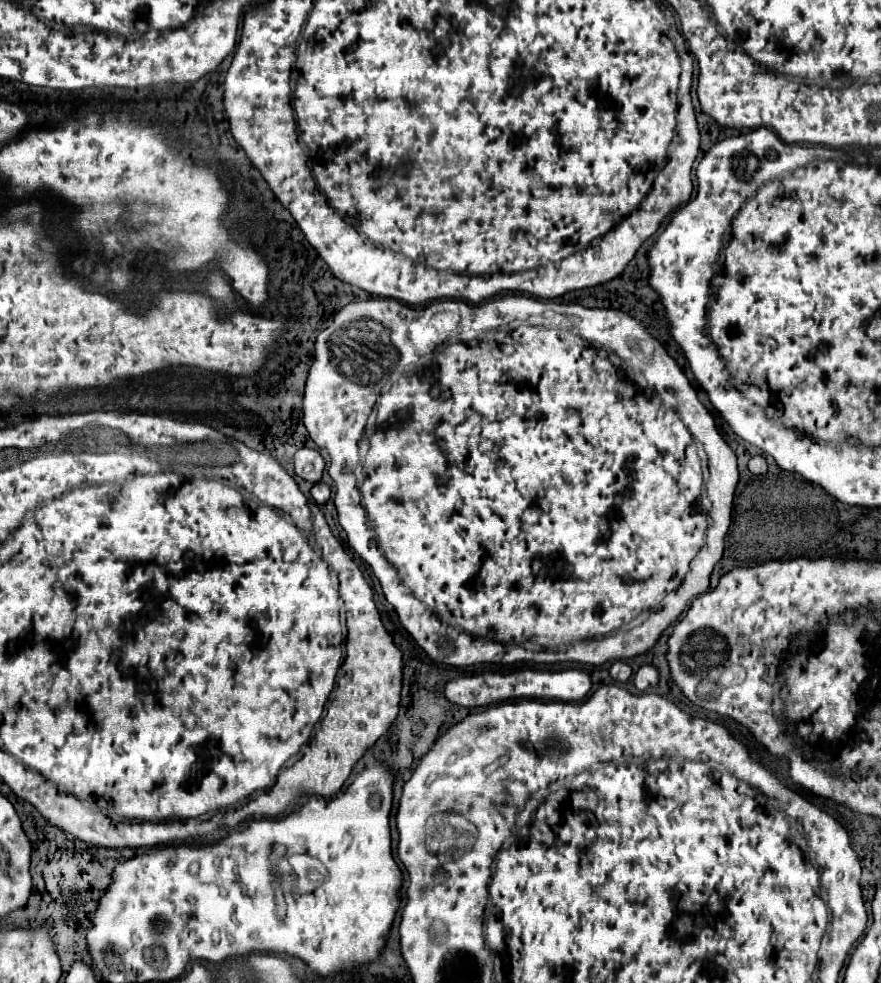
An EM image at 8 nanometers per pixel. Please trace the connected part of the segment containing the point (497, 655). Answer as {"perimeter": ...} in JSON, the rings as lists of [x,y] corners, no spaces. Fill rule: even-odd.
{"perimeter":[[[502,297],[502,299],[492,299],[488,303],[482,303],[482,305],[472,305],[472,303],[466,303],[460,299],[444,299],[444,301],[434,301],[434,303],[428,303],[420,309],[416,307],[408,307],[400,301],[394,301],[394,299],[366,299],[366,301],[358,301],[358,303],[350,303],[346,307],[342,307],[336,317],[334,317],[334,323],[324,329],[320,335],[318,335],[318,341],[316,341],[316,359],[314,359],[314,365],[310,369],[310,375],[308,375],[308,381],[306,381],[306,391],[304,391],[304,425],[312,437],[312,441],[324,449],[330,457],[330,467],[328,467],[328,473],[332,481],[334,481],[334,487],[336,487],[336,497],[334,497],[334,503],[336,503],[336,509],[338,509],[338,521],[340,521],[340,527],[346,531],[346,537],[348,537],[348,545],[352,547],[352,551],[364,561],[368,563],[372,569],[378,569],[380,573],[380,555],[386,555],[386,559],[390,563],[394,563],[394,569],[396,571],[390,571],[390,579],[386,579],[386,575],[378,575],[378,581],[382,591],[385,595],[388,603],[394,605],[398,617],[400,617],[400,623],[404,629],[408,632],[411,638],[428,653],[428,657],[432,661],[438,661],[438,663],[446,663],[446,665],[454,665],[454,667],[466,667],[470,665],[476,665],[476,663],[502,663],[502,664],[514,664],[518,662],[522,663],[555,663],[563,661],[581,662],[583,664],[599,666],[602,663],[608,662],[608,659],[612,661],[626,660],[630,657],[636,657],[644,651],[648,651],[656,641],[658,637],[662,635],[662,631],[678,617],[676,611],[684,611],[686,603],[690,599],[694,599],[696,595],[704,593],[710,585],[710,573],[714,569],[714,565],[722,559],[722,553],[724,553],[724,535],[728,533],[730,527],[730,513],[732,513],[732,501],[734,501],[734,489],[736,489],[736,483],[738,483],[738,469],[736,469],[736,455],[732,453],[732,449],[726,445],[726,441],[720,437],[718,429],[716,429],[716,423],[712,419],[712,415],[708,413],[708,409],[696,399],[696,391],[694,387],[690,385],[690,381],[686,379],[686,375],[681,367],[676,365],[676,361],[666,353],[666,349],[646,333],[646,329],[642,327],[642,323],[638,323],[636,319],[624,315],[622,311],[612,311],[612,309],[586,309],[586,307],[580,307],[576,303],[560,303],[553,300],[538,301],[538,299],[532,299],[532,297]],[[404,427],[406,431],[414,431],[414,435],[430,435],[430,437],[408,437],[404,435]],[[524,645],[540,645],[542,649],[526,649]]]}

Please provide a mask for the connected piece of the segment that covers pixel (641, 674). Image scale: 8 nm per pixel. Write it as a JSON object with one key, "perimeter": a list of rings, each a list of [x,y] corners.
{"perimeter":[[[644,665],[638,669],[636,677],[634,677],[634,685],[638,691],[646,691],[650,687],[658,685],[658,671],[652,665]]]}

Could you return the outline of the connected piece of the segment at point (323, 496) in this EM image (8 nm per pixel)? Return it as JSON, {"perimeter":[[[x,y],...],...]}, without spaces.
{"perimeter":[[[316,483],[310,493],[312,493],[312,497],[314,497],[314,501],[316,501],[318,505],[324,505],[324,503],[328,501],[328,497],[330,497],[330,489],[328,489],[328,485],[324,485],[324,483]]]}

